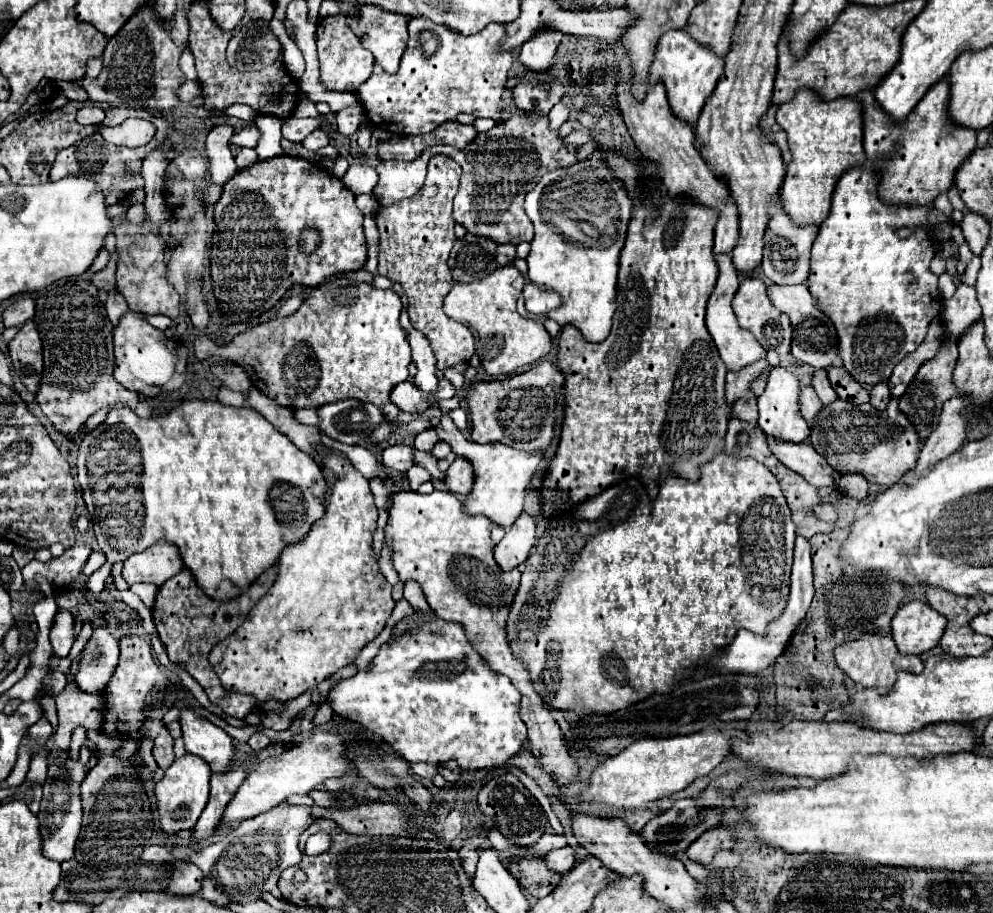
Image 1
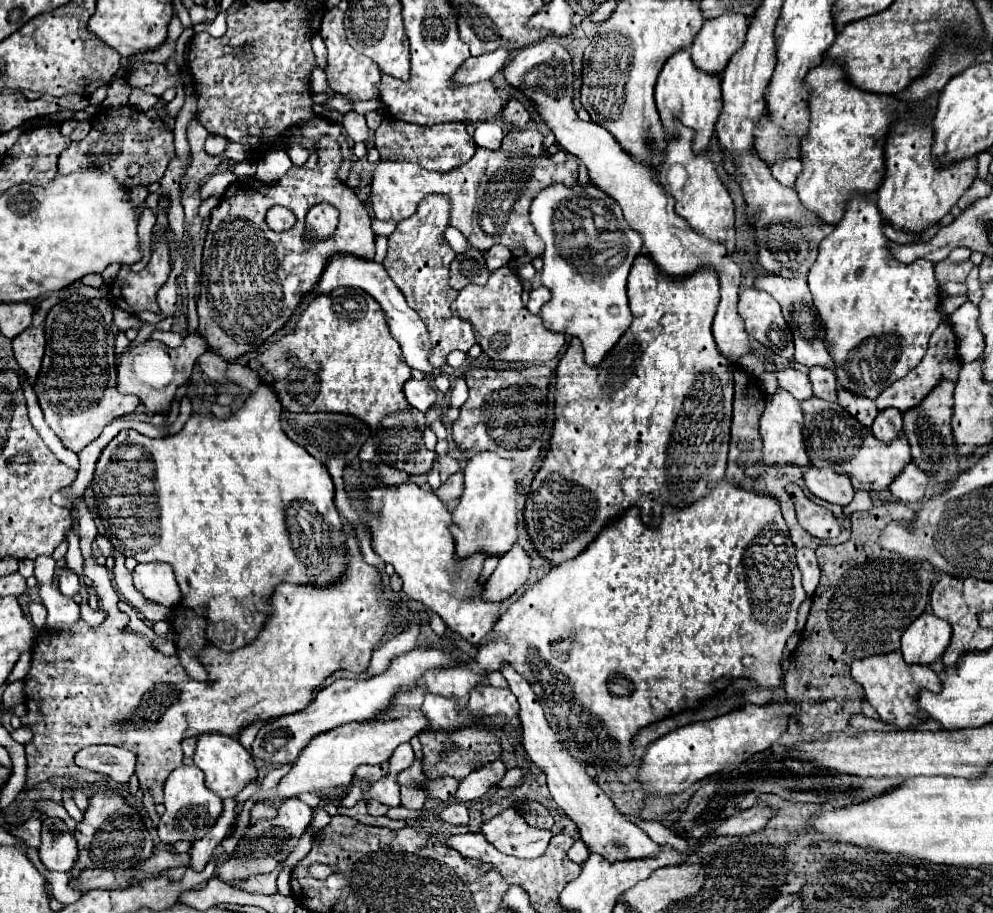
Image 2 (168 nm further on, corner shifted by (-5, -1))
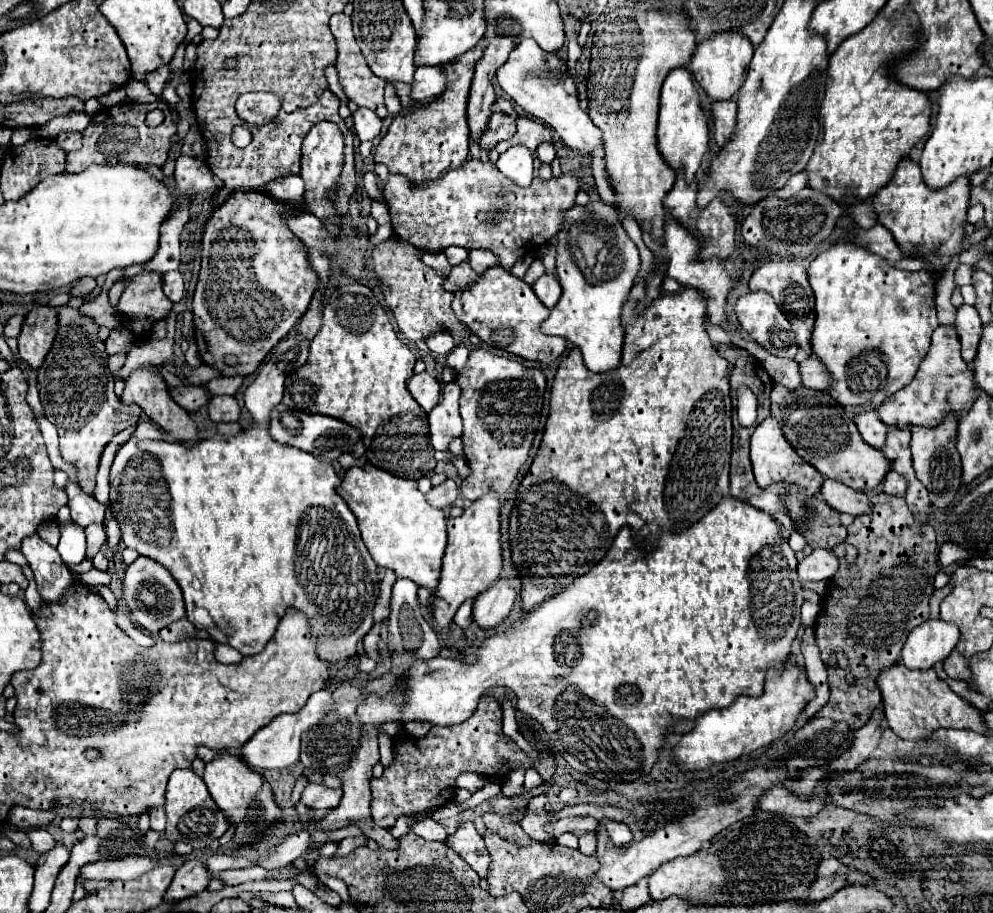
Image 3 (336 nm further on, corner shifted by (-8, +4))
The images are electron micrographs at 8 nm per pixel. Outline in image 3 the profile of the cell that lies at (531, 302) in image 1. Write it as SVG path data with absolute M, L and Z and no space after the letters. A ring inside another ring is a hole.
M546 273L544 277L540 277L540 281L534 283L532 289L534 289L534 293L538 295L538 299L540 299L548 309L552 309L552 307L558 303L560 295L562 295L562 287L560 287L558 277L556 277L556 275L550 275L550 273Z

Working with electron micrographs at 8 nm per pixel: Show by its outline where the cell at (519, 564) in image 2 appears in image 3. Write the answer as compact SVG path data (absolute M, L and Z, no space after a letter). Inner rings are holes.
M498 579L484 595L478 595L474 601L472 617L478 627L494 629L508 617L516 601L518 579Z

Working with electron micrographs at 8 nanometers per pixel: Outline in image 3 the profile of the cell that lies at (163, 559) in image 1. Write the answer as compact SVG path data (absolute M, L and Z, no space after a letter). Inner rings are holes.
M138 557L134 563L128 565L122 583L122 599L126 603L126 609L130 611L132 623L150 633L160 633L160 629L186 617L184 599L178 583L168 573L168 569L164 569L164 565L148 557Z

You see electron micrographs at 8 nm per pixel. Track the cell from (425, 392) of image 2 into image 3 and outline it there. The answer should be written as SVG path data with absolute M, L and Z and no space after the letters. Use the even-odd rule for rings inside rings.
M420 373L414 375L408 383L406 383L408 391L412 393L412 397L418 401L418 405L428 413L432 411L432 407L436 407L438 399L440 399L440 383L430 377L428 373Z

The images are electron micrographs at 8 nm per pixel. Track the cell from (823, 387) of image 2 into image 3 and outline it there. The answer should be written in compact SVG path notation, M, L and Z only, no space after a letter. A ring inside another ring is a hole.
M810 355L808 359L804 359L800 363L800 377L802 377L802 385L810 387L810 389L824 391L830 385L830 373L828 373L828 369L814 355Z

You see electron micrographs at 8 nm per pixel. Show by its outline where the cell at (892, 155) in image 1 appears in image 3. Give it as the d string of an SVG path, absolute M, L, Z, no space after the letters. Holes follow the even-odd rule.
M906 157L900 161L890 183L874 195L874 211L878 215L878 223L894 235L894 241L898 243L902 253L918 255L920 259L930 263L930 271L934 271L932 275L940 275L948 267L950 257L960 253L968 199L968 177L960 177L944 189L932 191L928 185L924 185L918 163Z

